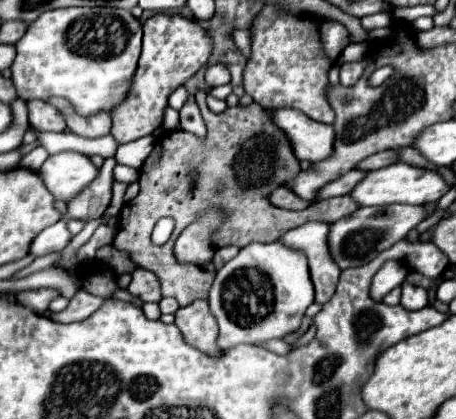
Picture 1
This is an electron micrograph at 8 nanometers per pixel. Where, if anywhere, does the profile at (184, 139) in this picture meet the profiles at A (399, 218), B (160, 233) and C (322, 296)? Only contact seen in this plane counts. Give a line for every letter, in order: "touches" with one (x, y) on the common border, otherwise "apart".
A: touches (346, 216)
B: touches (170, 235)
C: touches (303, 224)

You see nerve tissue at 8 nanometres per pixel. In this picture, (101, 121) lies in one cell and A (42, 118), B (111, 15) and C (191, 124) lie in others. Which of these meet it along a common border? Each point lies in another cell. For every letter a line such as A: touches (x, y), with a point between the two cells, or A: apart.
A: touches (58, 112)
B: touches (74, 109)
C: apart

